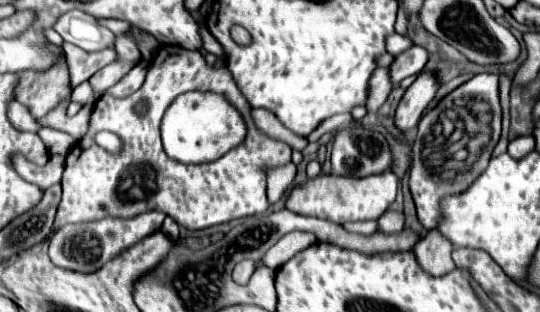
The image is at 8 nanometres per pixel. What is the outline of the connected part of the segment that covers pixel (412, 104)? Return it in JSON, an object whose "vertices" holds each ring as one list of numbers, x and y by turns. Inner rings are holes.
{"vertices":[[425,73,425,75,419,75,417,81,405,91,395,111,395,127,401,133,407,133,417,127,425,107,431,103,437,89,439,89,437,79,431,73]]}

